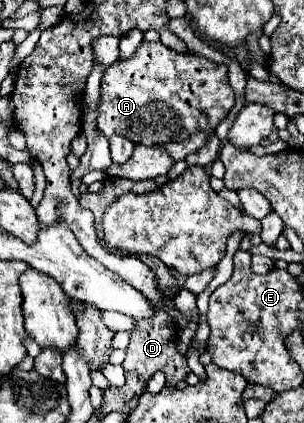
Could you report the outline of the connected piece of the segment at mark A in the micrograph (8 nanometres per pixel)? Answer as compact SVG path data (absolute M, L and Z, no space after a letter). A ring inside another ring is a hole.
M141 43L129 59L115 61L105 69L101 79L101 105L97 125L105 137L125 135L135 145L155 147L173 141L185 141L199 131L215 131L215 127L229 115L233 103L235 95L227 79L227 65L213 63L197 53L179 55L163 43Z

